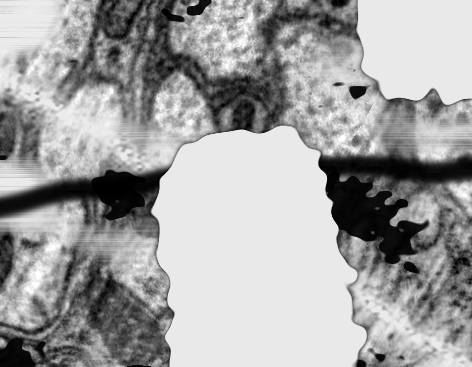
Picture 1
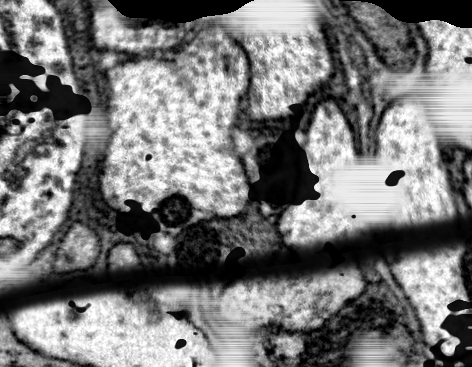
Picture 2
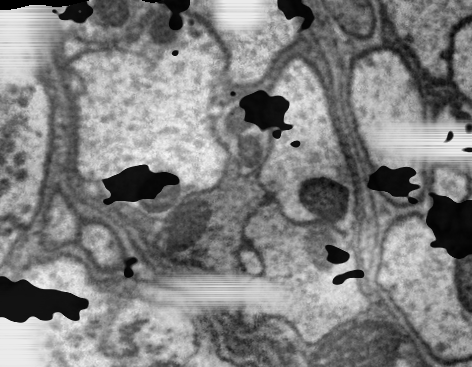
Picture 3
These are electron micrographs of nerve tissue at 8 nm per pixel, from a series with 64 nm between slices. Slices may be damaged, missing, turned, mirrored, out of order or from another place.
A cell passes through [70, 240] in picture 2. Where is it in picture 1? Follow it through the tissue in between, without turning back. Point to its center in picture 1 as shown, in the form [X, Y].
[419, 213]

